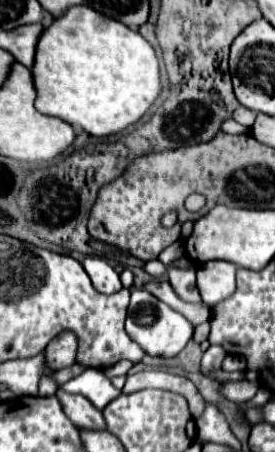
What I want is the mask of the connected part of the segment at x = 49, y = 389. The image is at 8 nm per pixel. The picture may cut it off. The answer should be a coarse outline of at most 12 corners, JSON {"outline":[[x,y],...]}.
{"outline":[[49,375],[39,382],[38,396],[52,396],[58,386]]}

